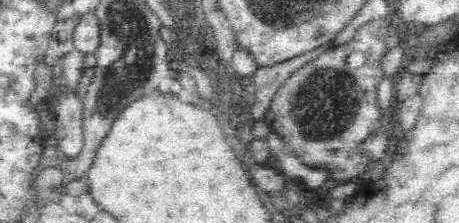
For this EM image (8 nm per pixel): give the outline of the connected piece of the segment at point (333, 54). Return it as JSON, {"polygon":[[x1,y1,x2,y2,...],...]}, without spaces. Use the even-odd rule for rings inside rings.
{"polygon":[[378,18,366,23,356,36,346,44,332,47,326,54,321,54,310,62,296,69,278,89,272,99,270,108,266,113,266,124,270,131,279,134,286,142,289,142,302,162,314,166,327,166,333,170,333,180,337,182,359,180,360,176,369,167,372,161,366,157,358,156,360,142,376,128,379,122,378,109,376,109,376,84,382,78,380,69,380,56,386,50,386,36,391,31,390,19],[348,60,354,60,358,64,364,60,362,66,352,68]]}

